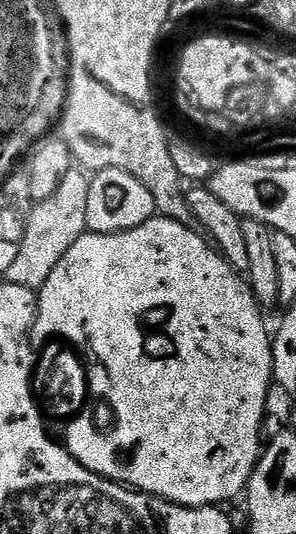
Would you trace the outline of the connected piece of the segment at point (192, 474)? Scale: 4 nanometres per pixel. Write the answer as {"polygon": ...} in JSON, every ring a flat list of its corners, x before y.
{"polygon":[[154,216,150,217,145,223,141,223,141,227,133,227,129,231,121,231,120,233,92,233,90,231,81,235,81,239,77,239,77,243,73,243,73,247,69,247,69,251,65,251,65,259,61,259,61,263,57,263,57,267,53,267,53,275,49,275,49,279,45,279,45,283,37,290,39,298,39,313,35,316,35,325,31,329,31,340,42,340,45,337,49,339,75,339,79,341,79,347,84,347,90,356,91,360,91,377,93,377,93,385,97,393,106,394,112,405,115,405,119,412,120,422,117,423,117,432,112,439,93,439,87,434,87,428,91,426,90,423,85,423,83,419,77,421,71,427,71,433,61,435,58,440,61,442,64,449,68,451,79,460,89,471,100,473,103,477,108,477,111,481,120,482,128,487,138,489,141,493,149,493,154,497,160,497,163,501,172,501,174,505,209,505,212,507,222,506,222,501,231,501,235,496,242,494,246,490,248,483,251,481,251,476,255,470,255,464,259,462,261,456,261,441,259,445,259,432,263,429,263,412,267,409,267,392,273,386,273,366,271,364,271,347,273,344,272,334,267,334,267,325,263,322,264,310,261,308,259,300,255,298,254,291,251,286,247,284,247,278,240,270,234,269,231,264,223,258,222,253,215,248,214,244,202,232,185,227,181,223,177,223,168,217]]}

